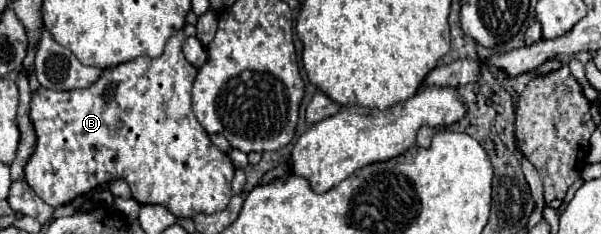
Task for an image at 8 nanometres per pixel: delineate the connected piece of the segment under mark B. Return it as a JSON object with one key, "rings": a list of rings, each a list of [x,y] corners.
{"rings":[[[174,35],[160,57],[138,57],[134,61],[120,63],[114,69],[102,69],[98,81],[86,89],[52,91],[40,87],[32,93],[30,103],[30,119],[34,123],[38,143],[26,165],[26,183],[52,207],[66,205],[100,185],[124,179],[138,203],[162,205],[176,217],[196,217],[198,213],[216,213],[226,209],[232,197],[230,181],[236,169],[230,157],[210,143],[208,133],[198,125],[192,113],[190,91],[194,77],[196,69],[186,61],[180,37]]]}

